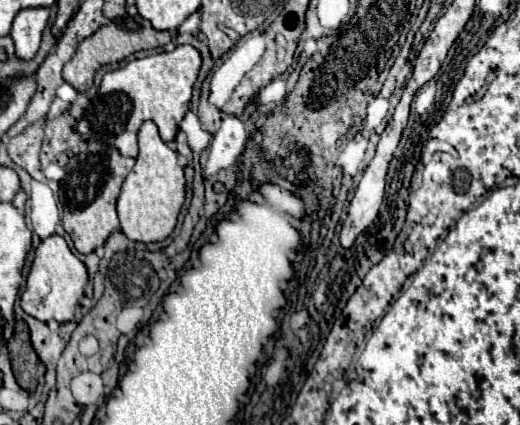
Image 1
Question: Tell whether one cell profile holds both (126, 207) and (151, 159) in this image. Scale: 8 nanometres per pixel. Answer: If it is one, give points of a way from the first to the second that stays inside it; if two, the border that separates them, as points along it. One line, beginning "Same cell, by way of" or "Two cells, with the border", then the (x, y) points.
Same cell, by way of (130, 187), (136, 178)

